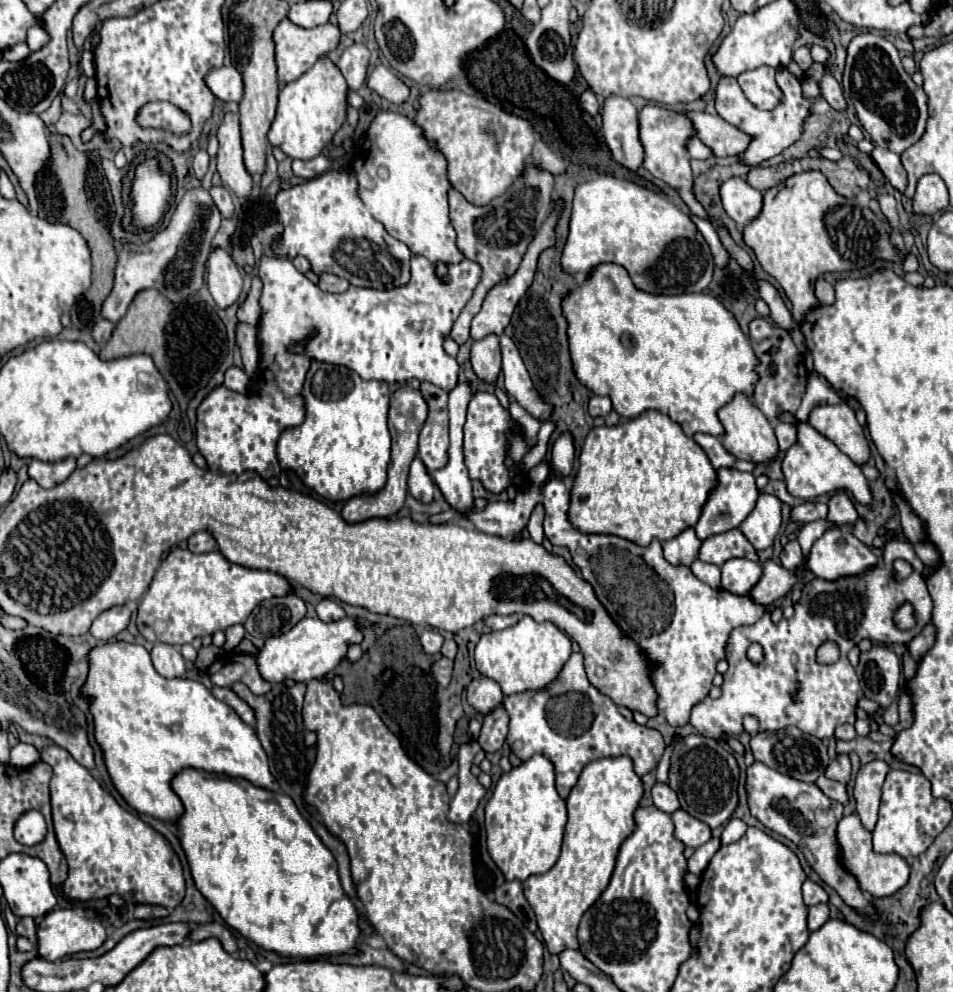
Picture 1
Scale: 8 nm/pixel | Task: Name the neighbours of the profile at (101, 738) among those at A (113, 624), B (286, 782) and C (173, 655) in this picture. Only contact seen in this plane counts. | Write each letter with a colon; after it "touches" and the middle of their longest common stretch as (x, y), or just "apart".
A: touches (109, 640)
B: touches (267, 758)
C: touches (158, 671)

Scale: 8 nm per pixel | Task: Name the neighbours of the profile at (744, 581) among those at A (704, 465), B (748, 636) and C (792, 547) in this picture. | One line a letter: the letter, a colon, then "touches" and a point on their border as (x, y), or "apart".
A: apart
B: apart
C: apart

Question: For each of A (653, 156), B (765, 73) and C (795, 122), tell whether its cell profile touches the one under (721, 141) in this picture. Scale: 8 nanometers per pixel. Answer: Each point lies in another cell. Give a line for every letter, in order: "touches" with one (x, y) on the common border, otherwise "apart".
A: touches (689, 120)
B: apart
C: touches (736, 129)

